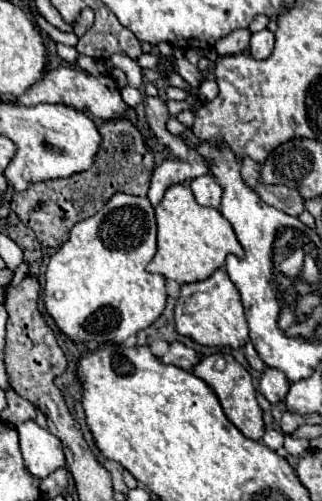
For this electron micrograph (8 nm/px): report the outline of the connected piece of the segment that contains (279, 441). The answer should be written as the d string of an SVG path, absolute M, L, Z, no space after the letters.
M266 429L262 438L264 444L270 449L277 450L284 444L285 435L275 429Z

